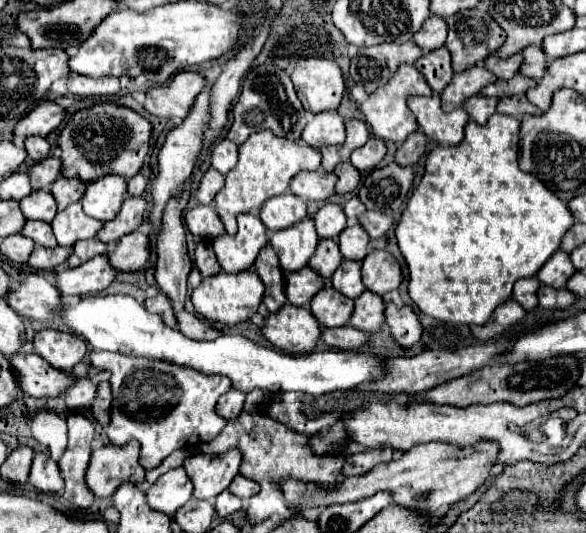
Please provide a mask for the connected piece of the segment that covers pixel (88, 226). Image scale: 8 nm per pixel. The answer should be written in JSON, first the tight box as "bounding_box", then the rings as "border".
{"bounding_box":[52,202,102,246],"border":[[[76,202],[56,214],[56,218],[52,220],[52,228],[60,246],[74,246],[74,242],[78,240],[96,238],[102,228],[102,222],[86,216],[82,206]]]}

